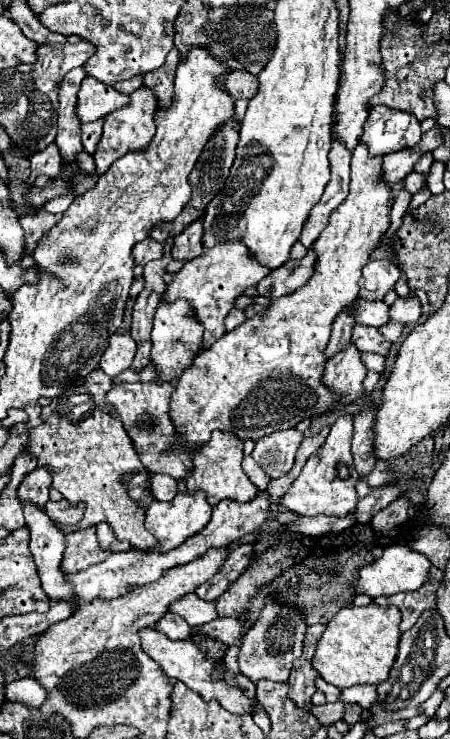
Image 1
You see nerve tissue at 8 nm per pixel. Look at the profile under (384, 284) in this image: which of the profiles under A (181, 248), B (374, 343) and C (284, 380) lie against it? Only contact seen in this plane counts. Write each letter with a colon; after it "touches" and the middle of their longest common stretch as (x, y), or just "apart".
A: apart
B: apart
C: touches (359, 277)

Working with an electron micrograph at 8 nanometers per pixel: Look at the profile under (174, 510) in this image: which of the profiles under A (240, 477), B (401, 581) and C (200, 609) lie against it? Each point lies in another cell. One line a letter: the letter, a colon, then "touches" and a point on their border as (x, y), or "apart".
A: touches (203, 495)
B: apart
C: apart

